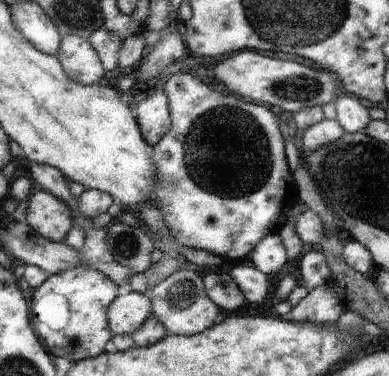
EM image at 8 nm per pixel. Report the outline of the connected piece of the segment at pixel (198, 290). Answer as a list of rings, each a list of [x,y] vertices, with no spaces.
[[[176,268],[168,278],[162,280],[148,293],[153,308],[152,314],[170,334],[190,336],[214,326],[220,310],[216,308],[217,304],[214,304],[210,296],[206,296],[207,292],[204,292],[205,286],[202,286],[202,279],[195,271],[186,272]]]

